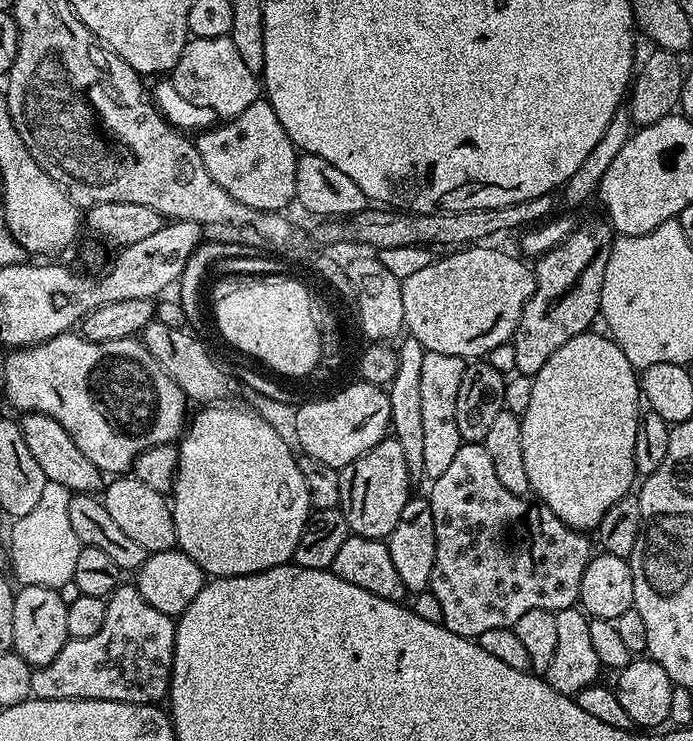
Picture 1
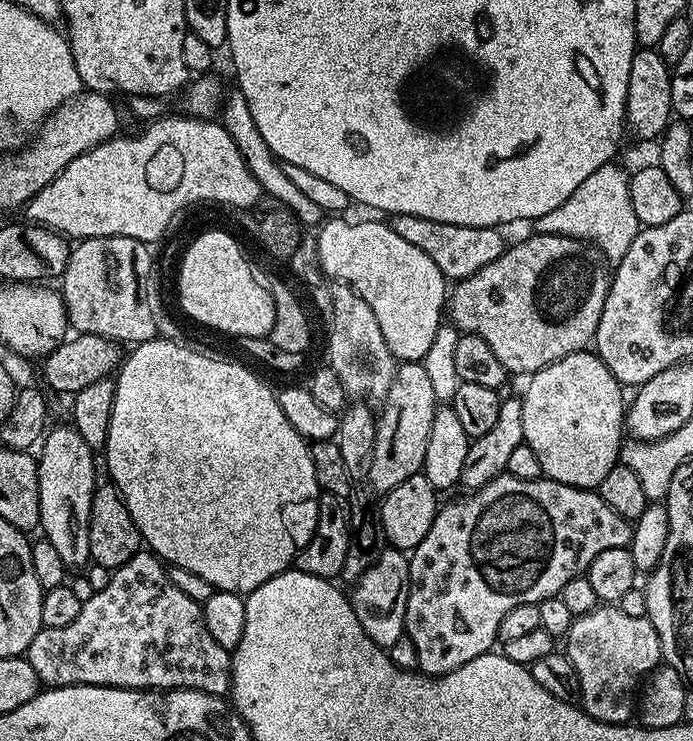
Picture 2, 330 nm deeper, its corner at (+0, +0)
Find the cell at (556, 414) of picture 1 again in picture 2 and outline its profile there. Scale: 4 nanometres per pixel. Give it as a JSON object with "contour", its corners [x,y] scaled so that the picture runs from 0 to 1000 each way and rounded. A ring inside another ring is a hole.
{"contour":[[[841,472],[824,476],[821,480],[811,482],[808,486],[799,487],[797,491],[789,491],[786,497],[779,497],[775,502],[766,503],[765,511],[768,513],[762,518],[762,525],[758,526],[756,534],[753,533],[753,538],[750,540],[750,547],[753,548],[753,580],[756,582],[756,599],[760,603],[768,603],[768,610],[773,614],[773,621],[779,625],[779,632],[786,644],[794,648],[804,648],[805,650],[811,650],[812,653],[821,653],[823,656],[828,656],[830,659],[847,659],[850,661],[860,661],[864,660],[866,652],[869,650],[869,645],[874,645],[874,640],[880,640],[880,634],[889,625],[893,622],[895,618],[895,606],[898,603],[898,592],[895,594],[895,583],[898,588],[898,579],[902,576],[903,572],[903,534],[900,540],[900,529],[902,525],[898,522],[892,514],[886,510],[886,505],[880,505],[880,499],[877,498],[876,490],[867,482],[861,480],[859,474],[854,472]]]}

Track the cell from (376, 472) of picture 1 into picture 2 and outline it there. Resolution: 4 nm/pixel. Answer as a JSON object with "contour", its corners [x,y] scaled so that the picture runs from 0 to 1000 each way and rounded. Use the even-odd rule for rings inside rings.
{"contour":[[[579,490],[570,498],[558,524],[560,547],[556,548],[554,557],[550,555],[545,561],[537,623],[528,644],[531,650],[537,650],[538,661],[547,667],[558,667],[569,661],[569,656],[580,656],[586,645],[608,641],[632,549],[625,517],[620,516],[610,490]]]}

